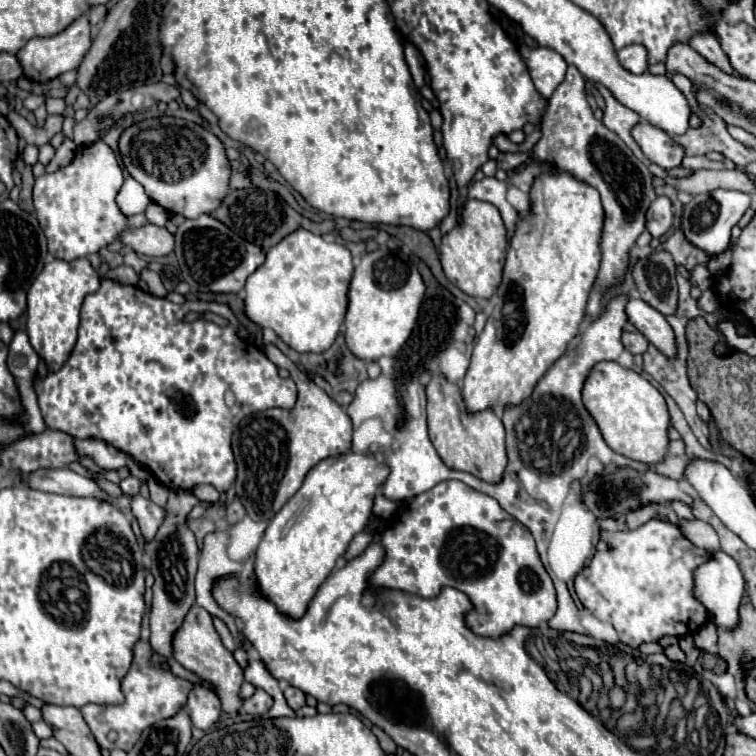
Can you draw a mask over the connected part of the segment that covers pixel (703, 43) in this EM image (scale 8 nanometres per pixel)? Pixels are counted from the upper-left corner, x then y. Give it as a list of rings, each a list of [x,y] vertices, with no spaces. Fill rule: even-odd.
[[[700,33],[700,35],[694,35],[690,39],[690,47],[696,49],[702,57],[706,57],[710,63],[714,63],[716,67],[720,67],[722,71],[730,73],[730,75],[736,75],[736,71],[730,67],[728,63],[728,57],[724,55],[724,51],[720,49],[718,41],[714,35],[708,35],[708,33]]]

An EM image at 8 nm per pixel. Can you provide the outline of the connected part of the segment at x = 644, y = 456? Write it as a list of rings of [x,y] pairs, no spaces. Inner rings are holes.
[[[614,361],[596,363],[584,383],[582,399],[586,409],[598,423],[604,441],[608,443],[610,449],[634,461],[642,461],[646,465],[664,461],[670,443],[668,439],[668,429],[672,425],[670,413],[662,393],[656,387],[652,387],[642,375],[624,369]]]

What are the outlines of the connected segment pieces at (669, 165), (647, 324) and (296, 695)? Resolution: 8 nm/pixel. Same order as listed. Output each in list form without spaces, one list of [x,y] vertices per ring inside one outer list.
[[[648,121],[638,123],[632,129],[632,137],[636,139],[636,143],[640,145],[642,153],[656,165],[660,165],[666,171],[678,169],[682,167],[682,159],[684,159],[684,149],[682,145],[678,145],[668,133],[664,133],[662,129],[650,125]]]
[[[630,299],[626,305],[628,321],[652,343],[664,357],[676,357],[676,337],[662,313],[658,313],[654,307],[644,303],[642,299]]]
[[[286,687],[286,689],[284,689],[284,697],[286,697],[288,705],[290,705],[294,711],[300,709],[302,705],[306,705],[306,695],[304,695],[300,689],[296,689],[296,687]]]

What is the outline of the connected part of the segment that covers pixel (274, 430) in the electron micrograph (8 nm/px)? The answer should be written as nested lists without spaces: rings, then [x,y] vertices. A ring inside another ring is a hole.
[[[300,369],[292,375],[298,385],[298,401],[292,409],[266,409],[248,415],[232,435],[236,457],[236,497],[254,521],[270,521],[286,501],[302,487],[304,477],[326,457],[344,455],[352,445],[352,421],[324,389]]]

